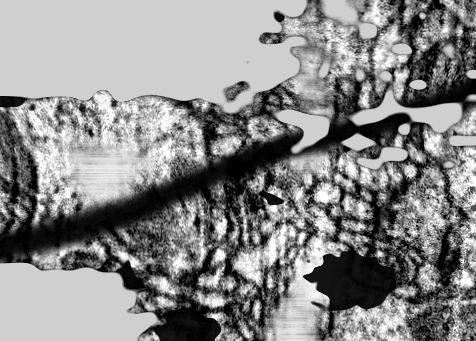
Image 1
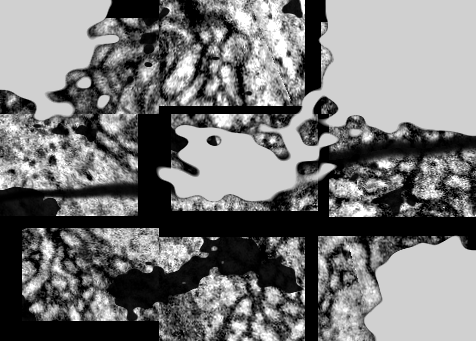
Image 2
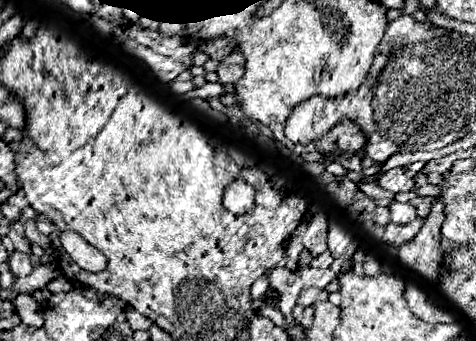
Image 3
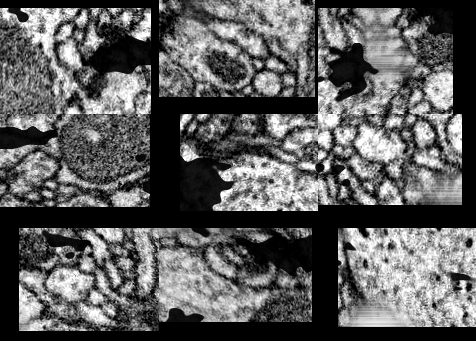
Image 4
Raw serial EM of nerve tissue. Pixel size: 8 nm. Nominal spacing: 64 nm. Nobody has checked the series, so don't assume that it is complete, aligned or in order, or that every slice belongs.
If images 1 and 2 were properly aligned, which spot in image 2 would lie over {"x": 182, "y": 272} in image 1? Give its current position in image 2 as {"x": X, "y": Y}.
{"x": 192, "y": 332}

